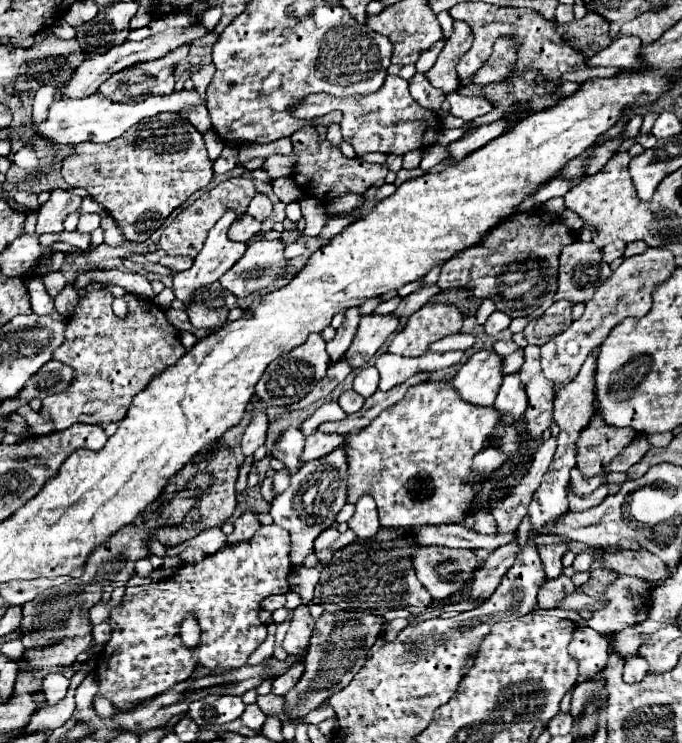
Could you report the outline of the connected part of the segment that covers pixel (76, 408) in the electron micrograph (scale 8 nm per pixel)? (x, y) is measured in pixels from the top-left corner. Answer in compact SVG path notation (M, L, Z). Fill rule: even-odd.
M103 288L97 292L87 292L79 296L79 302L73 310L73 316L67 318L67 328L65 328L65 342L53 352L53 360L59 360L73 368L73 380L65 392L53 394L43 400L43 410L39 412L43 418L49 418L55 422L55 430L65 430L73 424L109 424L109 422L121 422L127 416L127 410L133 402L133 398L149 386L149 382L161 374L165 368L173 366L183 354L185 348L179 340L177 330L169 324L165 312L161 306L153 304L151 300L143 300L135 294L125 294L125 302L129 304L129 314L125 320L119 320L111 304L115 296Z

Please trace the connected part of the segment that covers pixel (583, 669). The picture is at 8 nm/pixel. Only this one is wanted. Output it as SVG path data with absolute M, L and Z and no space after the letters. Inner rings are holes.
M579 626L569 642L569 654L579 662L581 676L595 676L607 664L609 642L589 626Z

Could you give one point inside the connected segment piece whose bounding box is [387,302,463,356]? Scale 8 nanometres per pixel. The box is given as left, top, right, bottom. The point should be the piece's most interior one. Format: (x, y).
(435, 320)

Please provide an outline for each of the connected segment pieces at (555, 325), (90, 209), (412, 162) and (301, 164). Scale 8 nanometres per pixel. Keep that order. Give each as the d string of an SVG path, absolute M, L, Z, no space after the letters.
M559 300L551 308L547 308L543 316L533 318L525 328L525 336L529 344L541 346L547 338L565 332L573 324L571 308L573 308L571 300Z
M90 196L83 198L79 211L81 213L97 213L101 217L107 216L107 211Z
M413 150L413 152L407 152L403 156L403 168L407 170L417 170L419 168L419 162L421 162L421 150Z
M313 126L301 128L301 132L295 132L291 136L293 142L293 154L297 156L297 162L293 166L293 180L303 190L305 196L317 198L319 202L327 204L335 198L341 198L349 192L363 194L367 188L371 188L377 180L383 180L387 176L385 164L367 164L361 158L345 158L338 147L333 146L328 140L319 140L319 134Z

